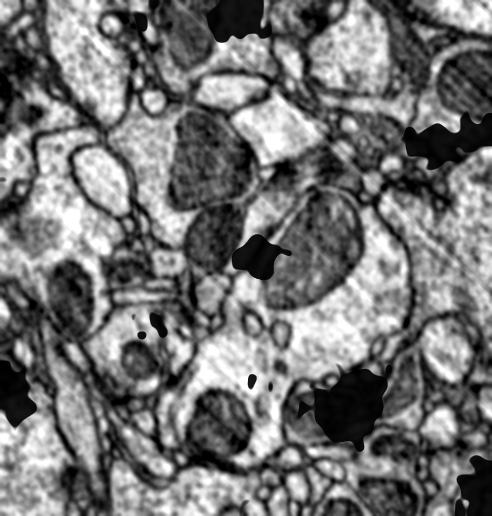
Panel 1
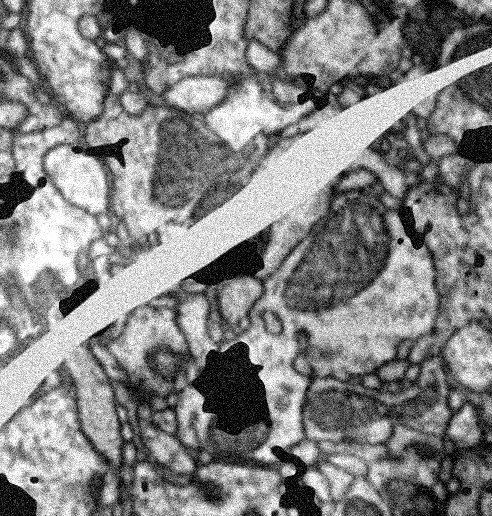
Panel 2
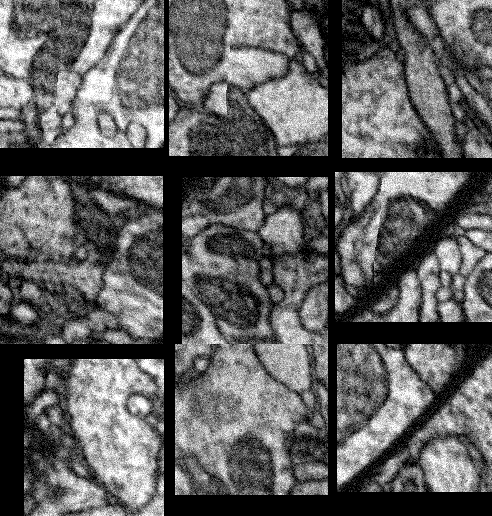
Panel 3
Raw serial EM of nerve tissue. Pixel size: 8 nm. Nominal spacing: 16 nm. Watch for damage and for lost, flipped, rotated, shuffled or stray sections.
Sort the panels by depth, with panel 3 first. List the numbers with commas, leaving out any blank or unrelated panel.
3, 1, 2

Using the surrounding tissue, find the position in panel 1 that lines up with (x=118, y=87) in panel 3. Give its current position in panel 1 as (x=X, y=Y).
(x=266, y=288)

